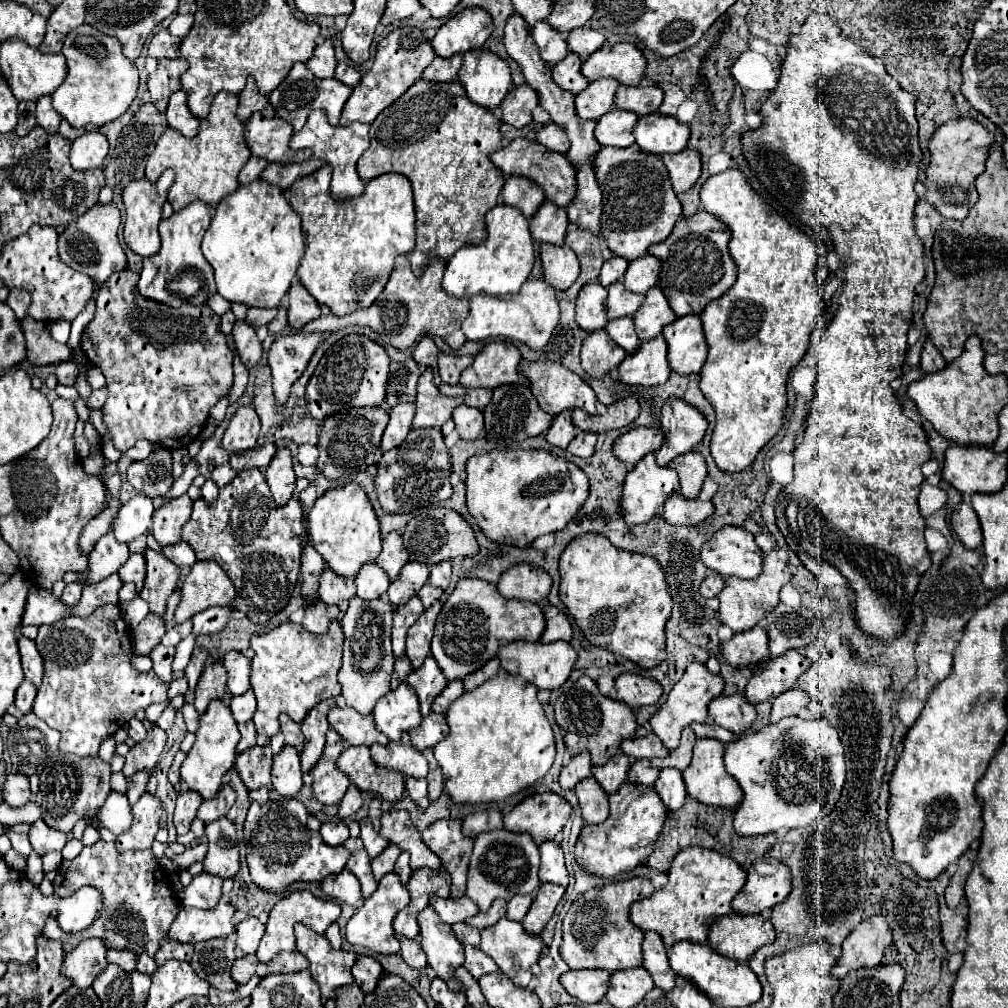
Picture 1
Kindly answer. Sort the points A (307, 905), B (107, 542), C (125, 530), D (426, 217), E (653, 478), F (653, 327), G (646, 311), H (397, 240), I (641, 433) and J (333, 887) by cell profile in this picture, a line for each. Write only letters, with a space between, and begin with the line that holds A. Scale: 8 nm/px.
A
B
C
D
E
F G
H
I
J

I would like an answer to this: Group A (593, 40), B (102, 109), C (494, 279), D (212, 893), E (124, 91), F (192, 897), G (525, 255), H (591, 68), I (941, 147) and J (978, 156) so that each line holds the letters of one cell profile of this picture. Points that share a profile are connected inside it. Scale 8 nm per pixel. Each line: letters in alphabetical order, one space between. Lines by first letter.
A
B E
C G
D F
H
I J

